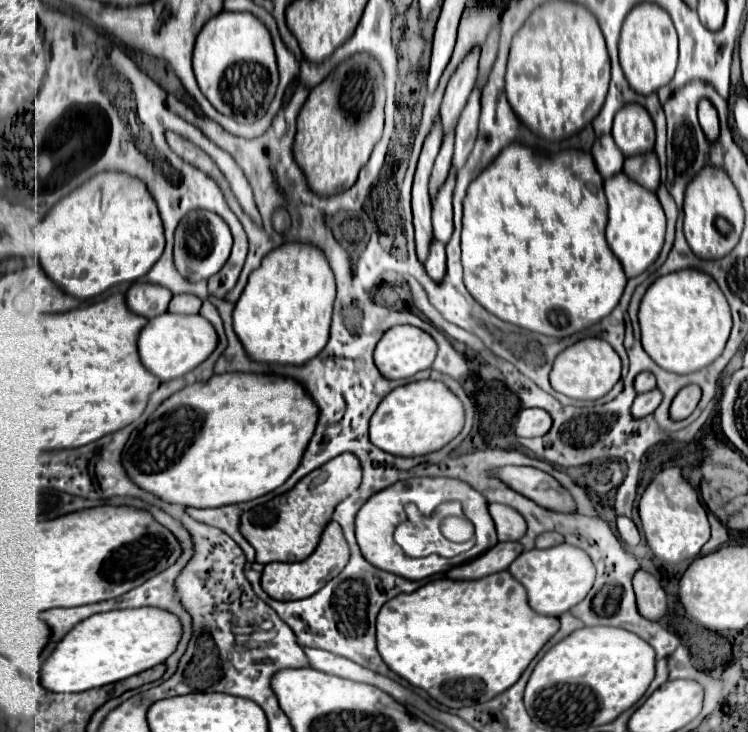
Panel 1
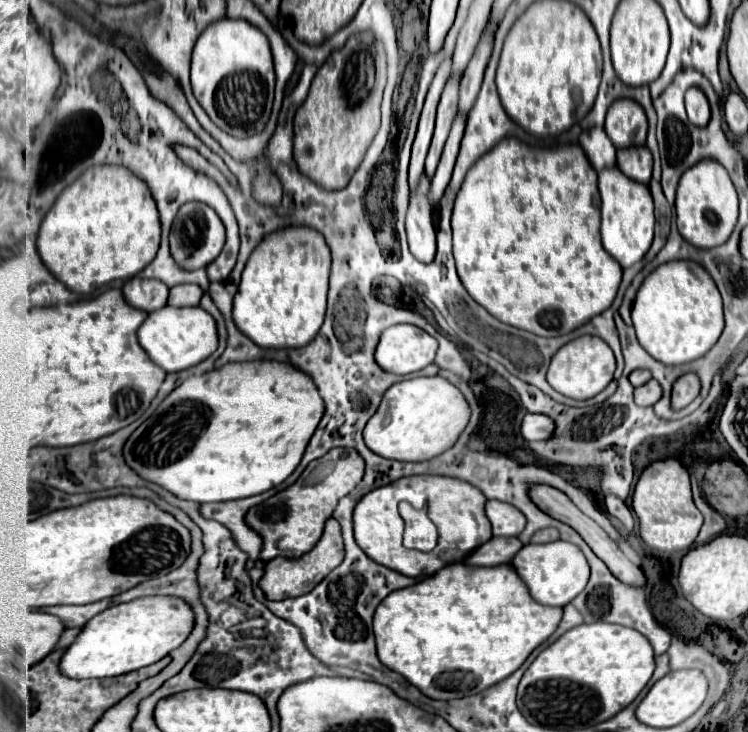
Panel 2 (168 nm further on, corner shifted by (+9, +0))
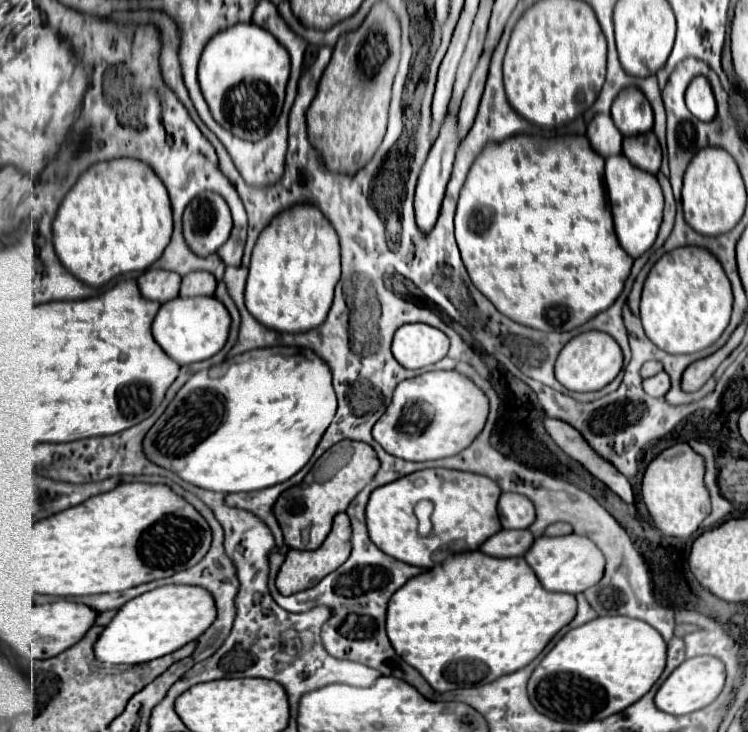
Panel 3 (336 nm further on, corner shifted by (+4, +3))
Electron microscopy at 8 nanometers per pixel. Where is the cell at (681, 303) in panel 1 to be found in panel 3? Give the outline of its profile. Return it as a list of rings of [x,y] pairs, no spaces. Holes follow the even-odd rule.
[[[700,246],[666,252],[650,270],[640,302],[646,336],[664,352],[692,354],[720,338],[730,322],[732,288],[718,258]]]

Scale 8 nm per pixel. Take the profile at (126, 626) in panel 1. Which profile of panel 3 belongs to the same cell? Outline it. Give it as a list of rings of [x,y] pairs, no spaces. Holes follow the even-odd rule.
[[[168,584],[126,602],[100,634],[94,646],[94,654],[102,664],[150,662],[200,638],[214,620],[216,604],[208,590],[202,586]]]

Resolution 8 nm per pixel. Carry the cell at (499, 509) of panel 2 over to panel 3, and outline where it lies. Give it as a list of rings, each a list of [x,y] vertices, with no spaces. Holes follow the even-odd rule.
[[[504,492],[498,502],[502,528],[528,528],[534,522],[534,506],[522,494]]]

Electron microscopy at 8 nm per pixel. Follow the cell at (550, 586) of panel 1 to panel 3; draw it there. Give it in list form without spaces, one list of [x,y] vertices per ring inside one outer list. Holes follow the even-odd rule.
[[[568,534],[568,536],[540,536],[534,540],[532,548],[526,552],[526,562],[536,572],[540,584],[546,590],[552,592],[568,592],[578,594],[600,582],[604,574],[604,554],[598,550],[598,546],[580,534]]]

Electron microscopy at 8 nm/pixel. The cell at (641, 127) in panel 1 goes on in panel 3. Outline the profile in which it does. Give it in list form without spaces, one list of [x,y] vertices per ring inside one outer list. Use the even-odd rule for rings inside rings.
[[[624,88],[612,104],[612,120],[624,136],[636,136],[652,130],[654,114],[650,102],[638,88]]]

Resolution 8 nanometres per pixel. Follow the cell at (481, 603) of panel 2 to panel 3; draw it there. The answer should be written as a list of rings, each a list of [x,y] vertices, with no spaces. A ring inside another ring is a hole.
[[[476,550],[450,556],[396,590],[388,604],[386,632],[400,658],[414,666],[436,692],[448,692],[488,684],[528,666],[574,616],[576,598],[544,590],[524,558],[494,558]]]

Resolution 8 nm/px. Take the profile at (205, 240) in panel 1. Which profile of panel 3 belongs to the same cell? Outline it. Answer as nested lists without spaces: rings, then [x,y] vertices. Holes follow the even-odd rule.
[[[216,192],[196,196],[184,210],[184,238],[198,256],[214,254],[228,240],[230,230],[230,208]]]

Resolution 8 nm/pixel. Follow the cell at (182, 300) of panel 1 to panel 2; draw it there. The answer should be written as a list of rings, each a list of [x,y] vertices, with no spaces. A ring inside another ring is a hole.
[[[177,285],[169,291],[167,305],[171,307],[195,307],[199,305],[203,291],[197,285]]]

